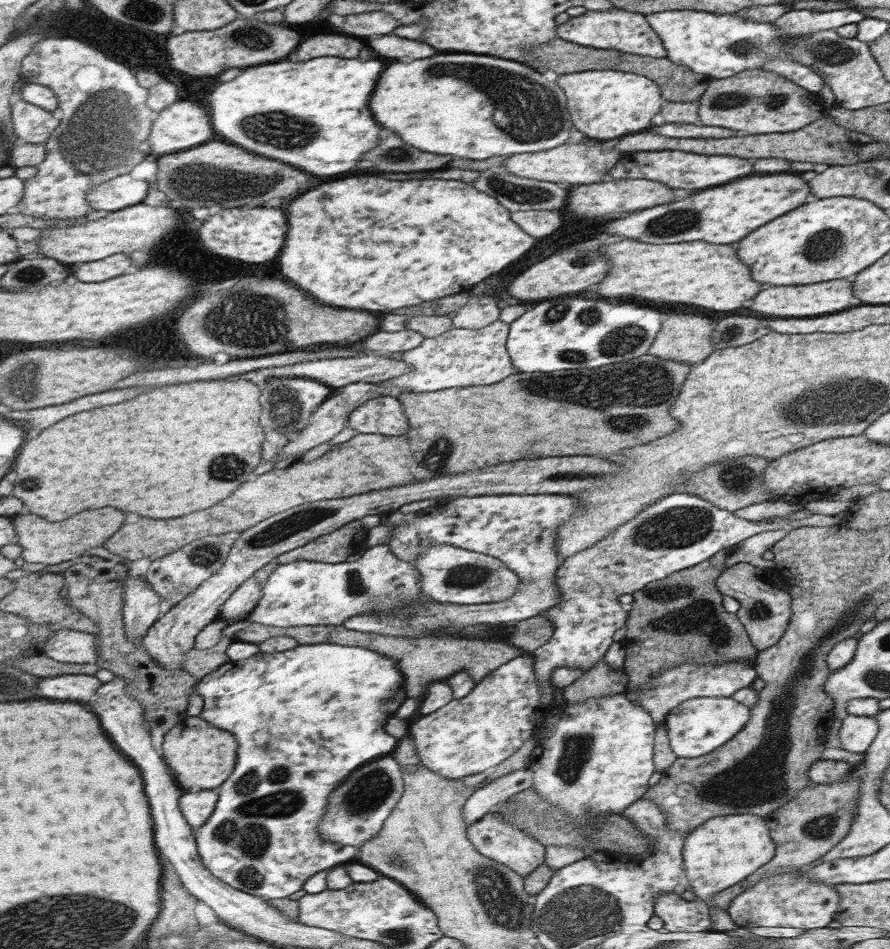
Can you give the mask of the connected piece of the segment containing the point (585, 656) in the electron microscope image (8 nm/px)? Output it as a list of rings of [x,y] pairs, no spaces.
[[[674,492],[638,512],[596,545],[566,558],[556,570],[560,604],[538,614],[555,624],[554,637],[531,654],[535,660],[539,698],[547,705],[558,700],[556,694],[562,692],[552,683],[552,670],[568,666],[586,672],[607,655],[614,645],[615,634],[625,625],[629,614],[620,606],[620,595],[632,594],[649,582],[662,581],[679,570],[700,565],[720,550],[738,545],[750,536],[782,529],[790,521],[798,522],[812,514],[804,508],[784,520],[779,517],[772,522],[752,522],[697,495]]]

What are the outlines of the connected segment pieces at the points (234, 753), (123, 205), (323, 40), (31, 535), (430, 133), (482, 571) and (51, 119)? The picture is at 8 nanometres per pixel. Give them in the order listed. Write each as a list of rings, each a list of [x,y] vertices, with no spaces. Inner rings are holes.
[[[201,716],[188,717],[185,724],[172,729],[162,748],[169,765],[176,770],[180,784],[189,792],[218,789],[235,773],[239,762],[238,736],[214,726]]]
[[[132,174],[118,176],[98,185],[88,193],[88,200],[96,210],[118,212],[136,204],[142,204],[150,194],[150,182],[136,180]]]
[[[316,36],[308,42],[304,42],[304,46],[300,46],[300,50],[296,50],[296,54],[290,56],[290,60],[294,62],[306,62],[306,60],[314,60],[314,58],[322,58],[322,56],[342,56],[342,58],[356,58],[360,52],[360,42],[348,36]]]
[[[98,508],[98,510],[86,510],[76,514],[74,518],[68,518],[64,522],[50,522],[36,514],[17,514],[14,517],[14,524],[19,531],[19,539],[24,543],[24,556],[27,562],[32,564],[62,564],[68,560],[74,560],[86,554],[90,548],[105,546],[126,522],[126,514],[118,508]]]
[[[440,54],[412,60],[410,64],[390,64],[384,70],[384,78],[380,78],[380,86],[376,86],[376,94],[372,94],[372,114],[376,114],[376,122],[390,128],[406,144],[422,152],[450,154],[470,160],[508,158],[516,154],[550,150],[570,142],[575,122],[567,104],[566,92],[558,86],[554,77],[516,60],[498,60],[478,54]]]
[[[428,545],[426,551],[411,563],[420,570],[422,592],[437,603],[486,604],[506,600],[520,588],[520,576],[500,559],[476,551],[465,551],[454,545]]]
[[[23,99],[15,100],[14,117],[18,137],[26,143],[47,144],[62,123],[52,111]]]

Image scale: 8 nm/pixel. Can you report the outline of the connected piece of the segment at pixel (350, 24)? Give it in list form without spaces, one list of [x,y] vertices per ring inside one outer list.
[[[366,12],[366,14],[346,16],[344,26],[338,30],[352,36],[370,36],[370,34],[388,34],[396,26],[398,22],[386,12]]]

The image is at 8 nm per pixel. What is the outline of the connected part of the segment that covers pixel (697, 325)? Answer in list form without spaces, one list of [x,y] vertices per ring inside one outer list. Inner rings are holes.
[[[670,312],[666,314],[663,328],[648,349],[648,354],[698,365],[714,352],[711,342],[713,332],[714,322],[706,316]]]

